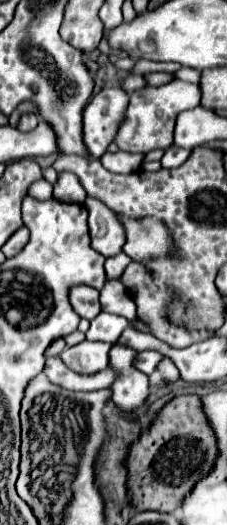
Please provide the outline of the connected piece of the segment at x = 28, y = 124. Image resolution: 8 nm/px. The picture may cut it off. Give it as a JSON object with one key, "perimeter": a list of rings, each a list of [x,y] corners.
{"perimeter":[[[25,113],[25,115],[21,115],[21,121],[19,121],[17,129],[23,131],[23,133],[27,133],[27,131],[33,131],[37,125],[39,125],[37,115],[33,115],[33,113]]]}

